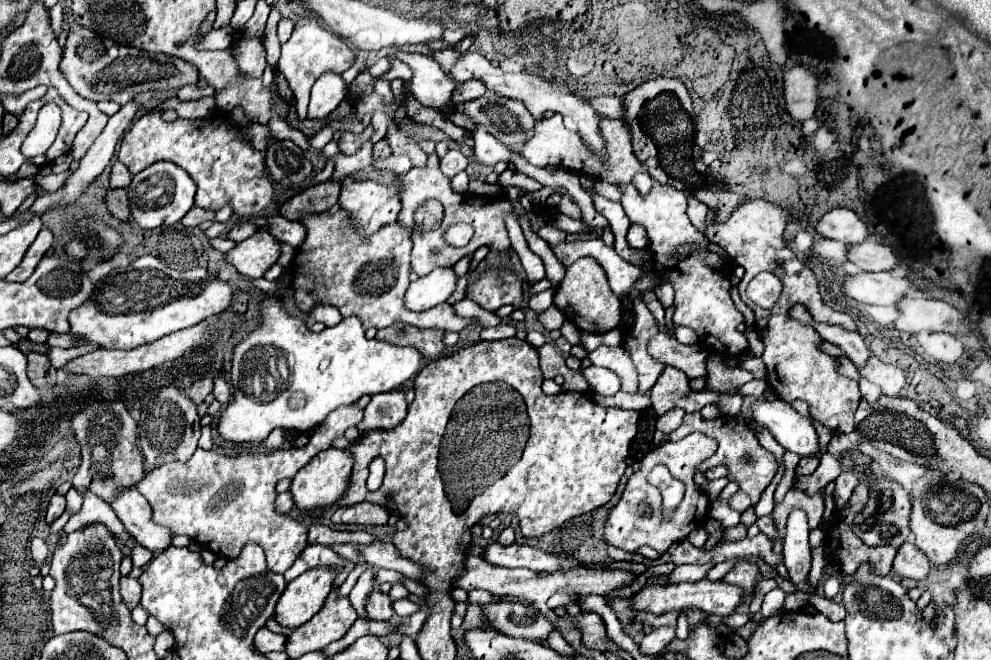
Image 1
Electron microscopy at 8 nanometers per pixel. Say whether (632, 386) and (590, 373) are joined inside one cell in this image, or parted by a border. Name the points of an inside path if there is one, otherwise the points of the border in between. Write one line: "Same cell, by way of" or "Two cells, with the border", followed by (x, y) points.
Two cells, with the border (591, 365), (608, 368), (609, 370), (612, 370), (614, 374), (617, 374), (618, 378), (620, 378), (621, 380), (620, 391)

